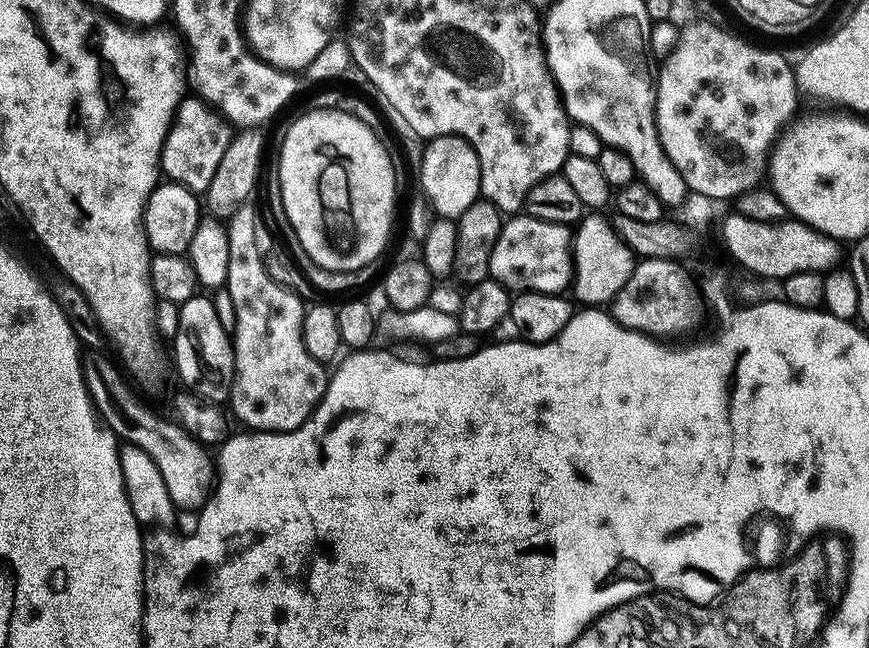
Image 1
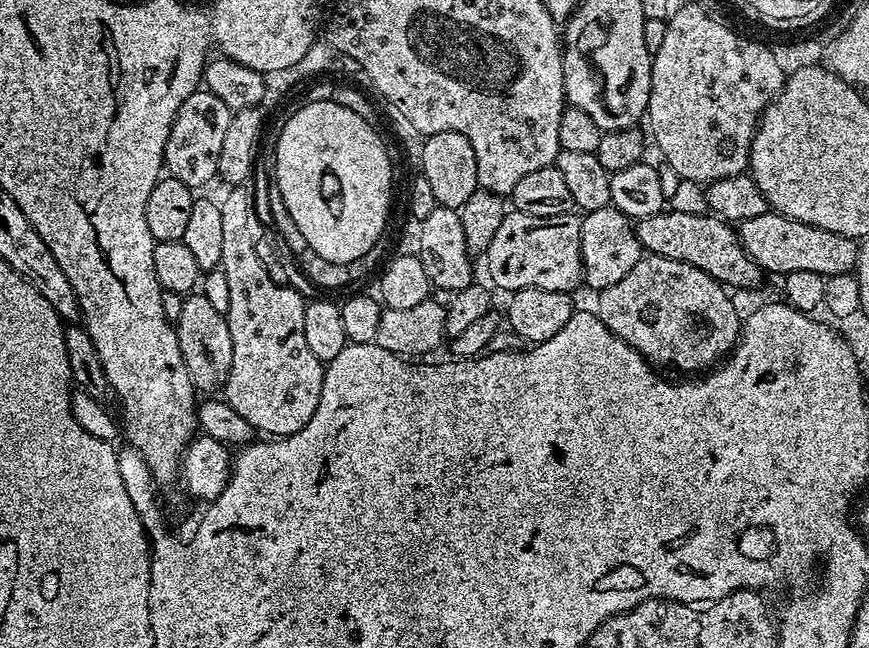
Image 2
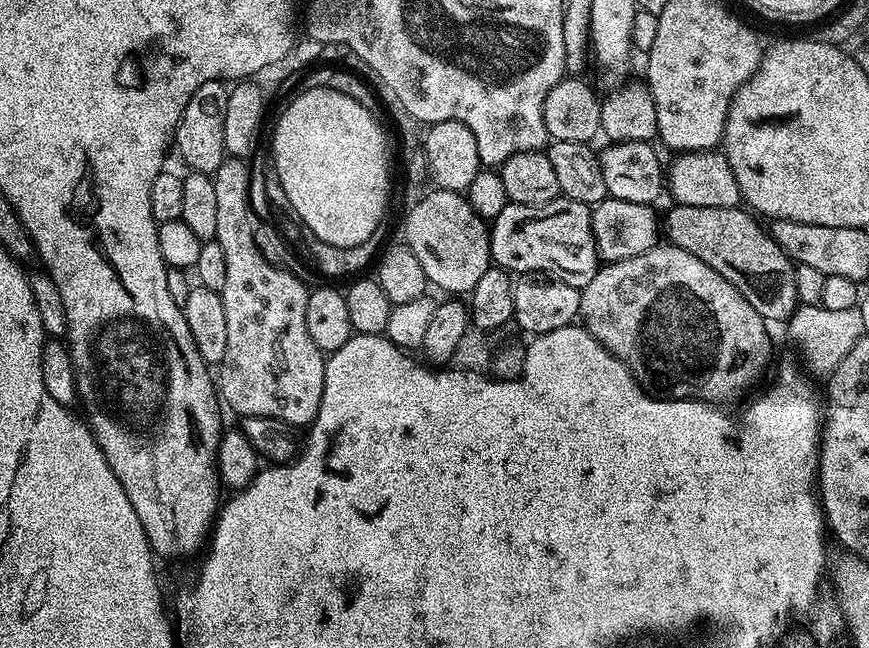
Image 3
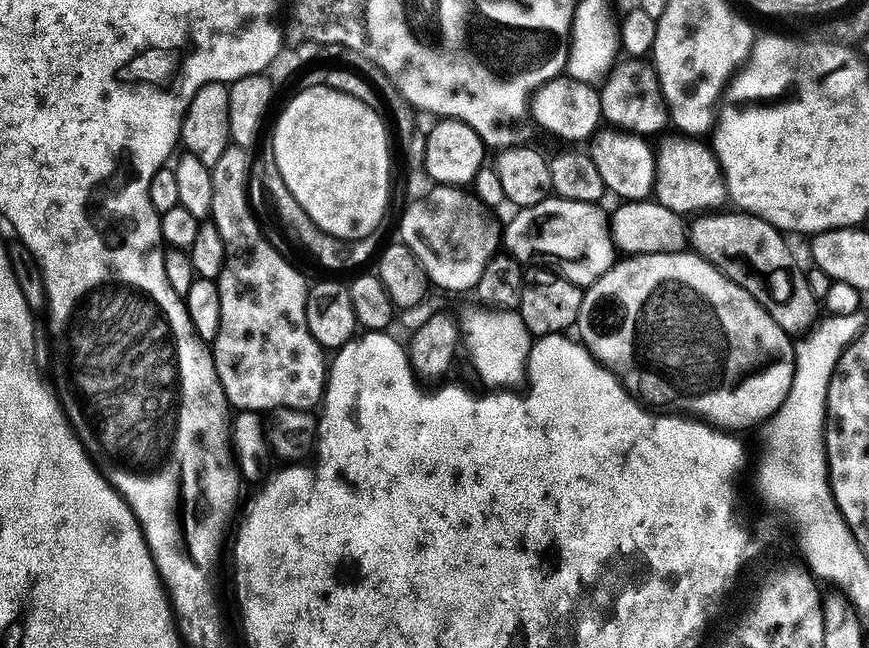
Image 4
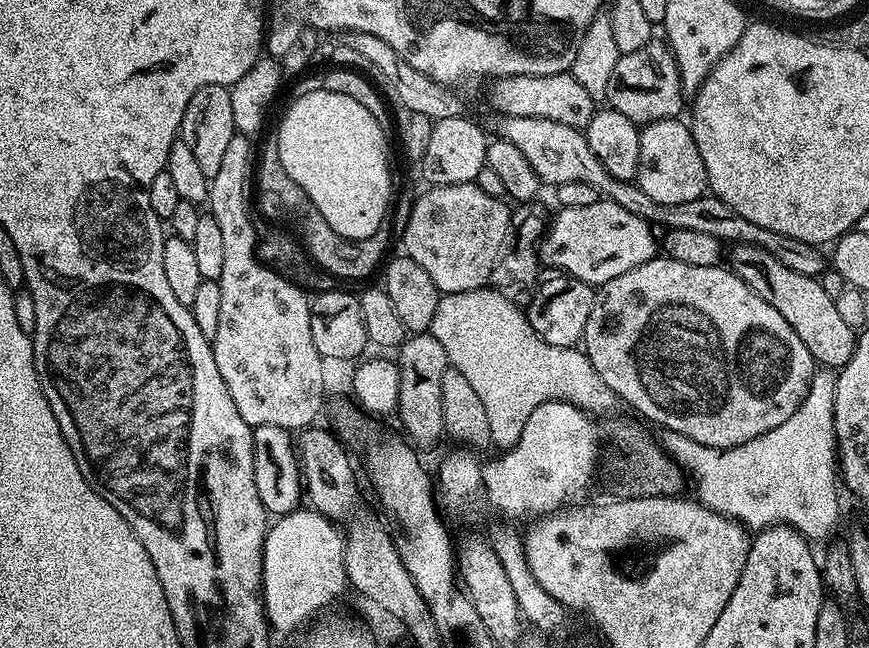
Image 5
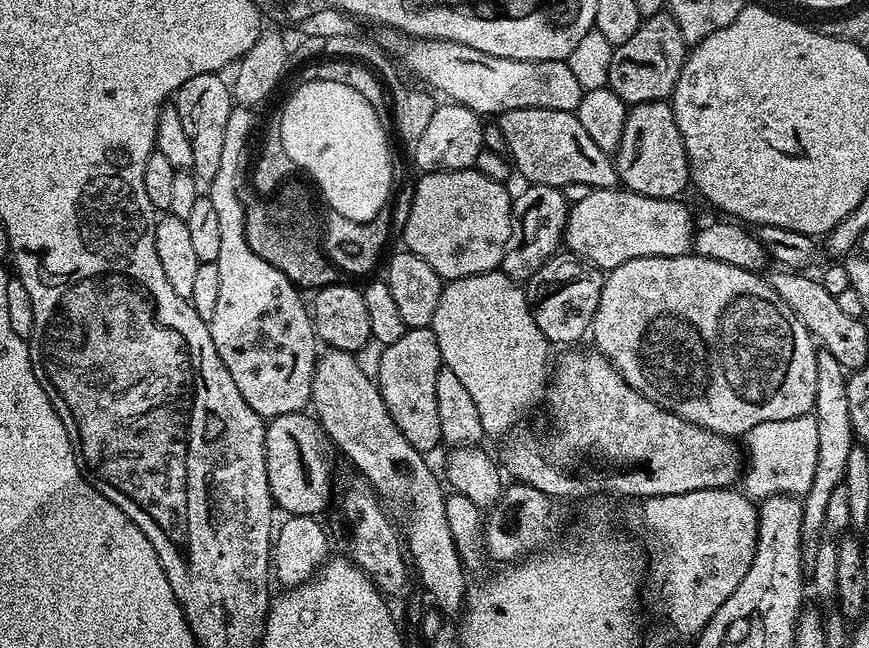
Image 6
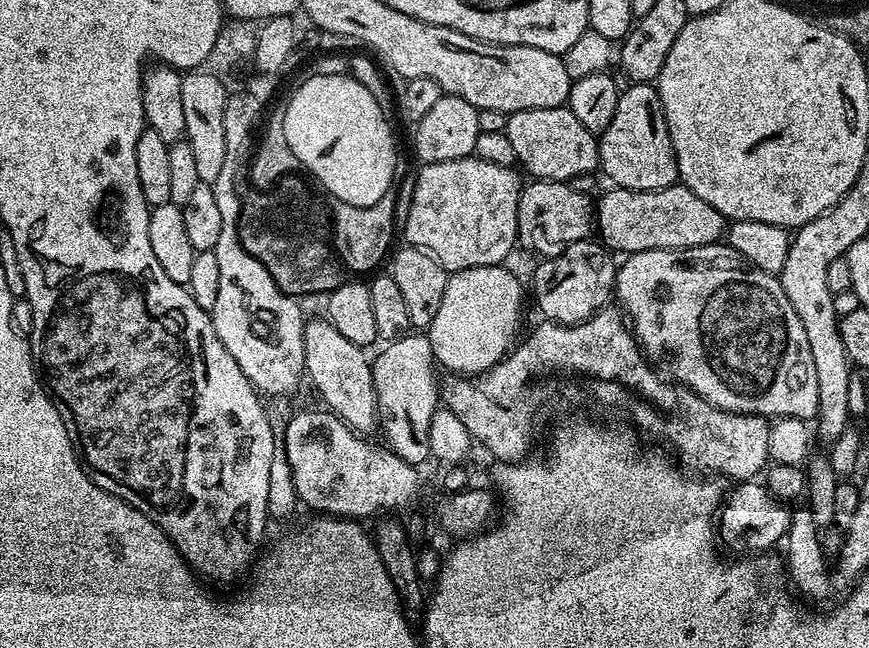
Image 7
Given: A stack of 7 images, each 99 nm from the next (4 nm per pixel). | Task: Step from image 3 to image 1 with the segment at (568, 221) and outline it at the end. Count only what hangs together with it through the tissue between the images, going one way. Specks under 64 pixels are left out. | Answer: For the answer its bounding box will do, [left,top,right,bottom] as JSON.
[489,214,572,294]

